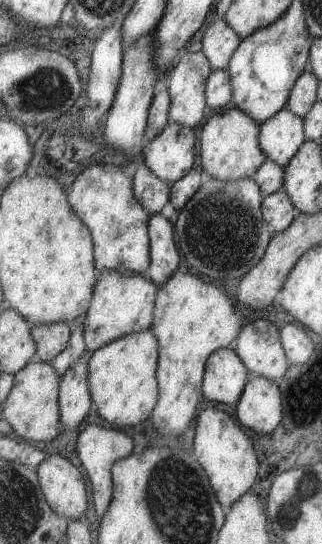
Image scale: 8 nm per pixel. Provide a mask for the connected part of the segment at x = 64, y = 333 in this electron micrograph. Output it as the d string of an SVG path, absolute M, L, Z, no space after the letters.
M66 322L36 324L31 328L31 334L36 343L36 359L49 362L61 351L66 349L70 339L70 327Z

